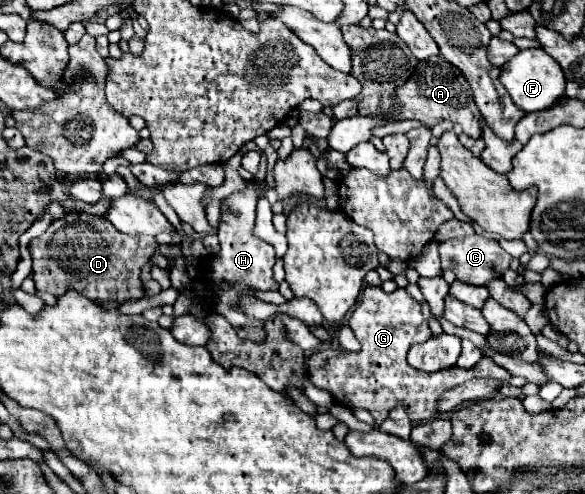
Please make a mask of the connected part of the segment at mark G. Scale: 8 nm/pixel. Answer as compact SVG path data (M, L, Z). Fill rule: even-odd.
M366 287L358 307L352 311L352 331L360 341L362 349L358 353L346 349L332 349L332 345L324 345L322 351L312 353L308 361L308 379L332 397L354 409L366 407L372 411L376 423L380 425L388 411L396 405L406 407L410 419L414 423L430 421L438 415L440 395L472 377L492 377L500 381L508 381L510 373L490 361L490 357L482 357L474 369L440 369L438 373L422 373L406 363L406 351L412 343L422 343L430 335L428 321L422 317L420 305L406 293L406 289L396 289L394 293L384 293L380 287ZM390 297L392 297L392 315L390 315Z

